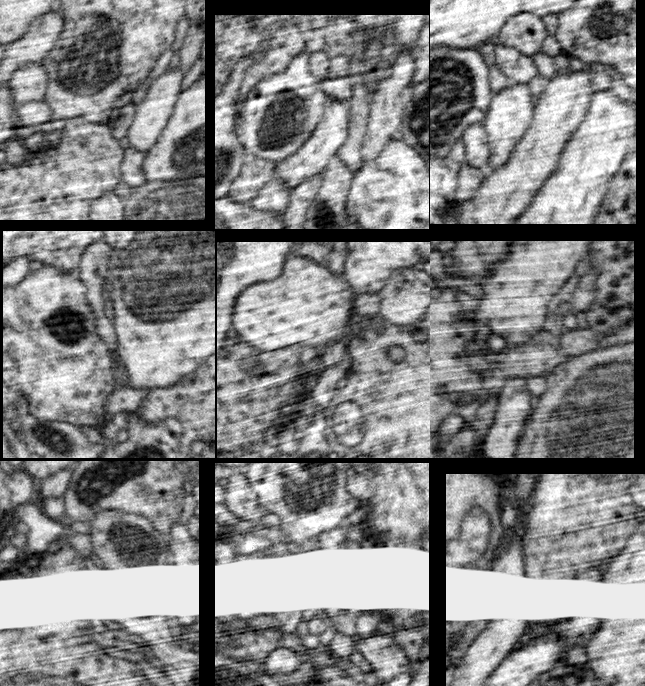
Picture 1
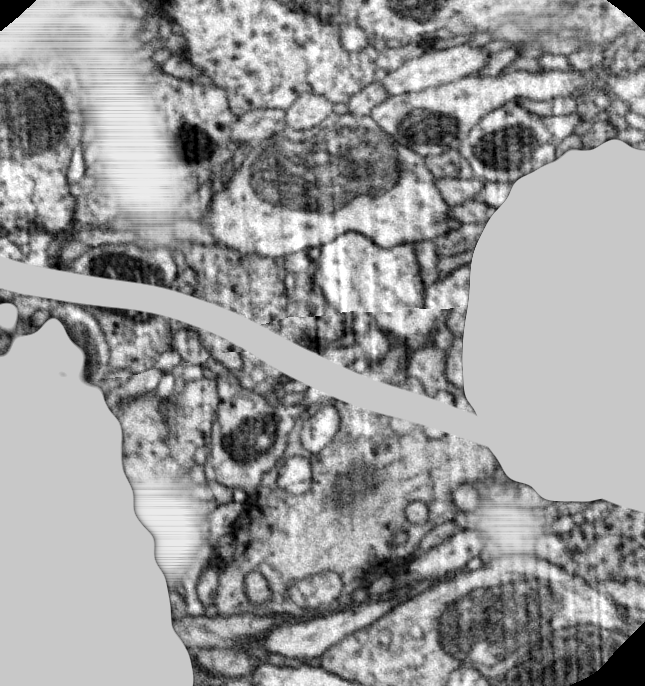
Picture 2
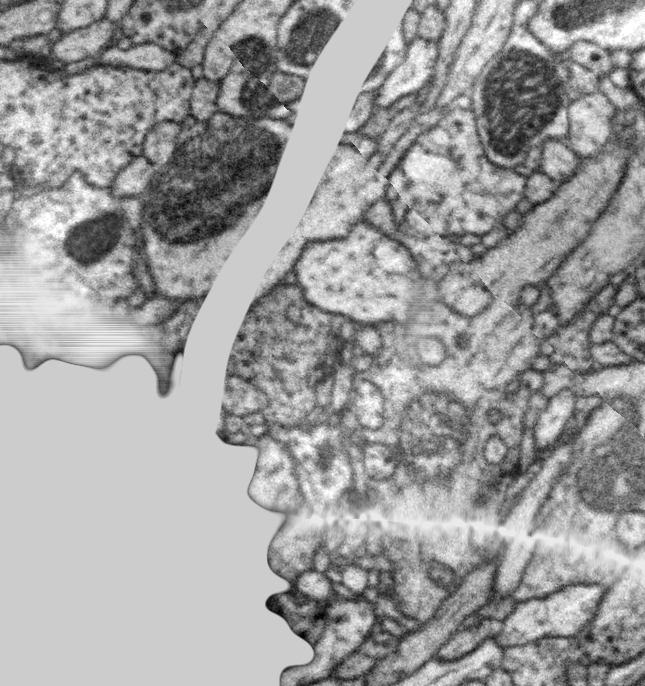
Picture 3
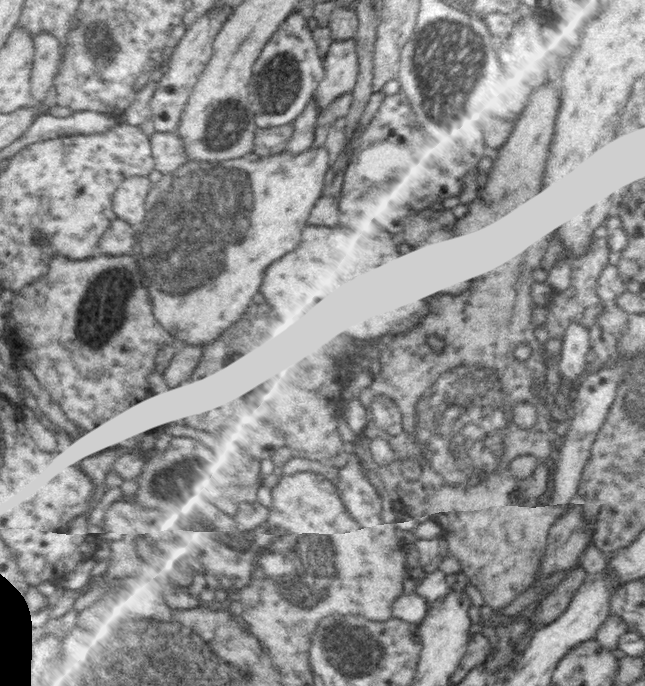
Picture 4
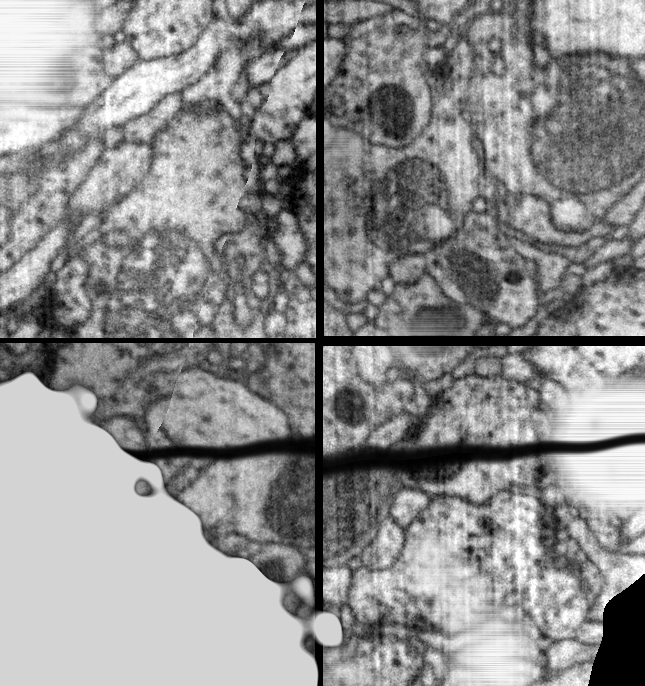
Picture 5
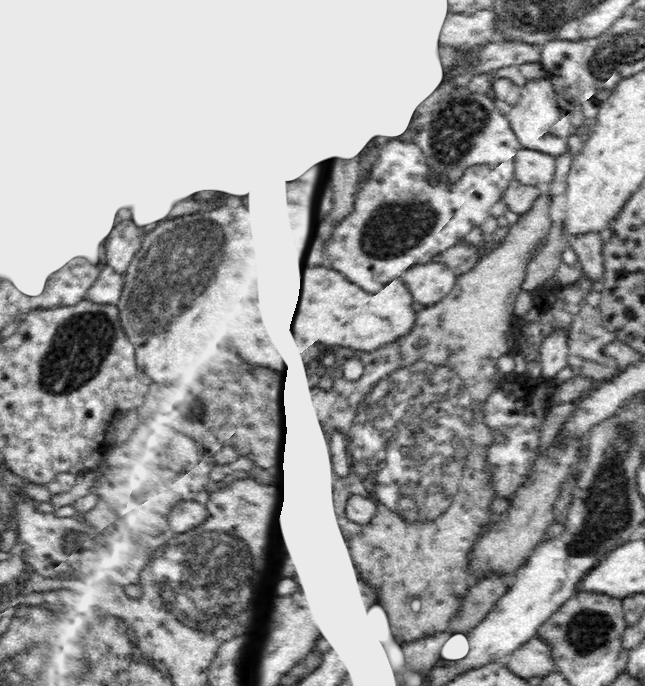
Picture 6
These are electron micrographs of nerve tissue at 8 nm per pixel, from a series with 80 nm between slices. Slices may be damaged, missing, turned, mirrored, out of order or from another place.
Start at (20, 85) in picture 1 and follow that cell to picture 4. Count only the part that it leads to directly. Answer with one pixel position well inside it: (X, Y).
(46, 48)

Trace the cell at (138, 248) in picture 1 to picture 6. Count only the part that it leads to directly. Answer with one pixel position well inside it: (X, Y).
(194, 279)

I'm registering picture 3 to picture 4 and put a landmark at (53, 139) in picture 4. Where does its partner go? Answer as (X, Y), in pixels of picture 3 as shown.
(115, 65)

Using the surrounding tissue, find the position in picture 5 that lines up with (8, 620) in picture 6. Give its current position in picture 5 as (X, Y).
(599, 220)

